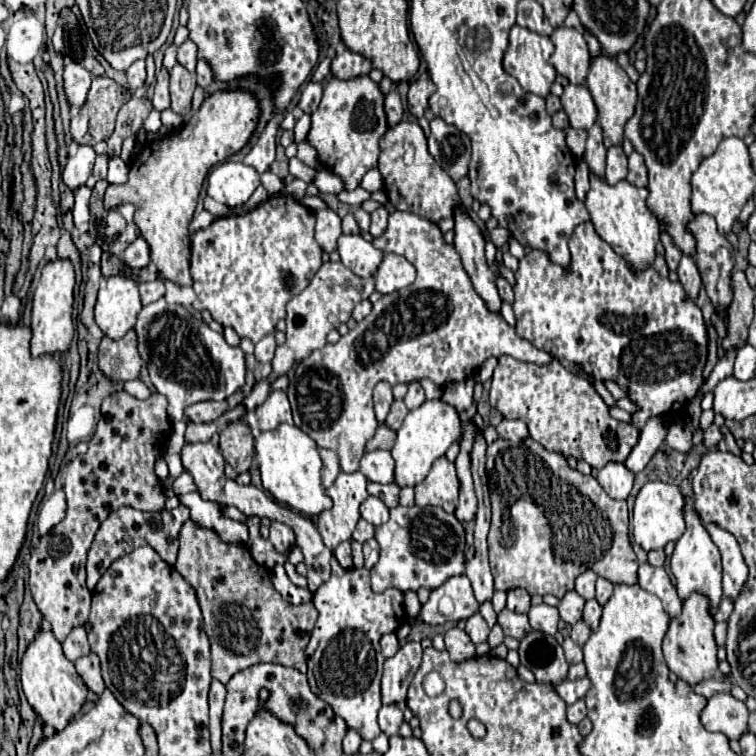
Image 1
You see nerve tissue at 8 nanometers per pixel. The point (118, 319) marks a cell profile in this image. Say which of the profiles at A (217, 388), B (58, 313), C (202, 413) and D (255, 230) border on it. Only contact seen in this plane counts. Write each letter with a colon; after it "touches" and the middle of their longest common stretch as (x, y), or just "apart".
A: touches (137, 316)
B: apart
C: apart
D: apart

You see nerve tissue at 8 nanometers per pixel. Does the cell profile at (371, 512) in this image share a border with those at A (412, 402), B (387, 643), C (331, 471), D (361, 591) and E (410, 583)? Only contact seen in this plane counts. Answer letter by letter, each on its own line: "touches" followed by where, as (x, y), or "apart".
A: apart
B: apart
C: apart
D: apart
E: touches (386, 521)

